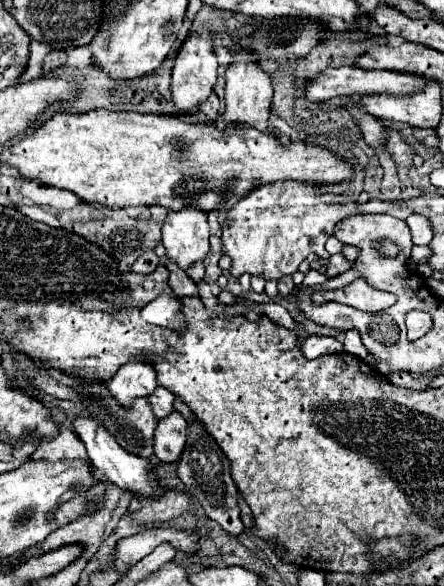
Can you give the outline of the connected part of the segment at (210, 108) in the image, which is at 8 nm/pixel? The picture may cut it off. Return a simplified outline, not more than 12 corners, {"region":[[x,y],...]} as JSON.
{"region":[[215,92],[201,104],[205,124],[215,124],[219,114],[219,98]]}

